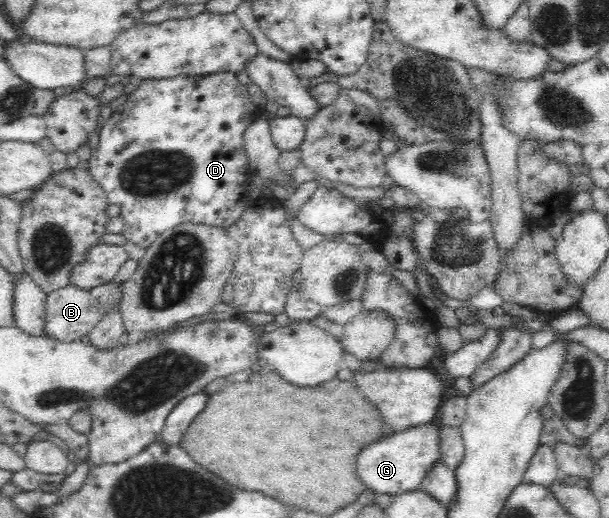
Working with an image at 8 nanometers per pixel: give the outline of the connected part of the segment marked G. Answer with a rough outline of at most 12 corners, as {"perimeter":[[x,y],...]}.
{"perimeter":[[431,423],[385,435],[359,453],[375,493],[420,490],[440,462]]}

